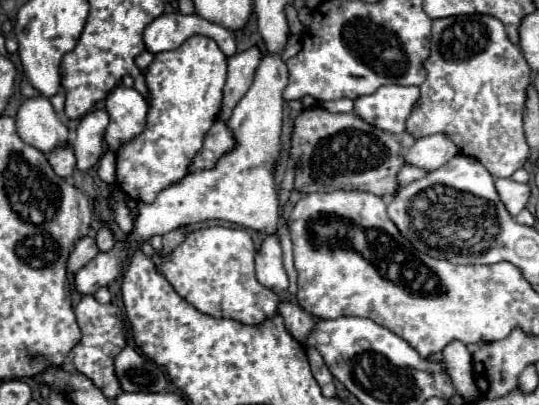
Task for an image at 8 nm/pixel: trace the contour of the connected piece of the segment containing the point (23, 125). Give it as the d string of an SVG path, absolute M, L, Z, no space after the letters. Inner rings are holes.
M33 97L21 103L17 109L17 131L27 145L45 155L57 145L67 145L69 137L67 125L57 117L47 97Z

